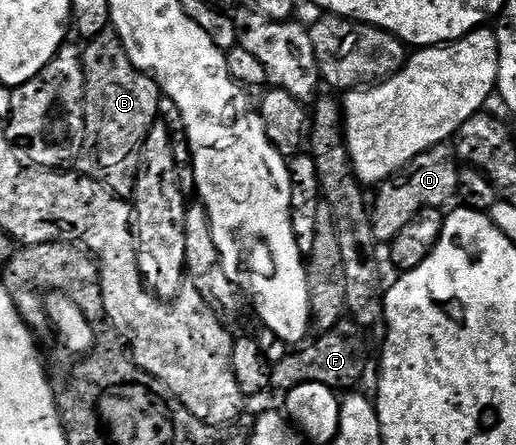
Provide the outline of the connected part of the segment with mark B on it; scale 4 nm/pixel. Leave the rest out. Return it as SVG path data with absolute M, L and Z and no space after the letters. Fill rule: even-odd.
M112 28L88 39L81 62L85 65L85 138L81 142L81 153L77 155L76 173L101 182L119 198L132 199L137 169L141 163L141 149L151 128L159 121L159 104L163 97L161 89L154 78L131 64L121 37Z

